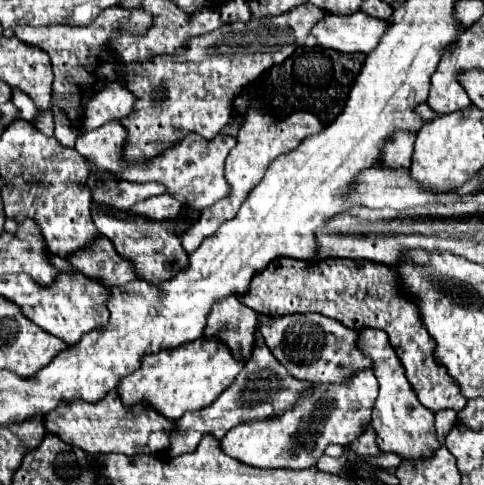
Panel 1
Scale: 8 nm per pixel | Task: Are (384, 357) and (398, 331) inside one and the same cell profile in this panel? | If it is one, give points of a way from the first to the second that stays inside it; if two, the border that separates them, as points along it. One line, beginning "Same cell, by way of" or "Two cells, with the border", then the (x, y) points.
Two cells, with the border (369, 328), (384, 330), (384, 332), (388, 334), (389, 343), (392, 345), (393, 351), (396, 351), (397, 359), (401, 360), (406, 375)

